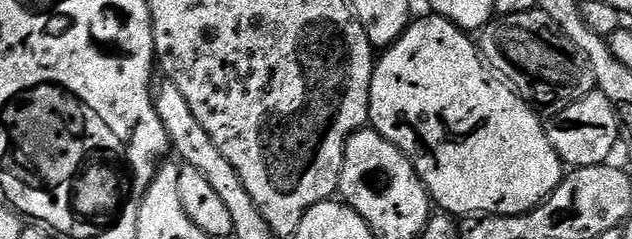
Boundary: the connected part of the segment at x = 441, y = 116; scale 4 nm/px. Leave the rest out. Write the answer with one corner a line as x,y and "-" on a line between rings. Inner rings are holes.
429,16
411,20
398,42
375,60
369,124
414,164
422,186
441,212
465,219
488,213
520,215
535,209
554,194
564,176
562,161
548,143
543,118
483,62
467,30
443,17

